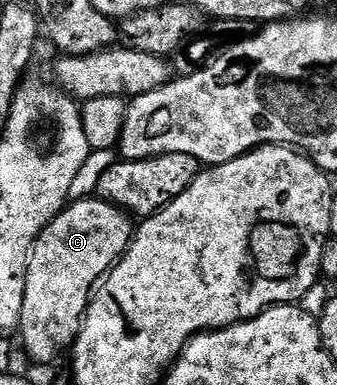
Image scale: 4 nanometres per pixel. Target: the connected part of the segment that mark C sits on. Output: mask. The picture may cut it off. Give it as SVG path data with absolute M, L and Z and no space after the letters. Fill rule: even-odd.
M90 198L64 207L31 249L17 335L32 364L51 363L62 351L70 352L97 284L131 244L133 223L127 212L104 199Z

